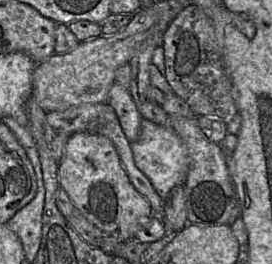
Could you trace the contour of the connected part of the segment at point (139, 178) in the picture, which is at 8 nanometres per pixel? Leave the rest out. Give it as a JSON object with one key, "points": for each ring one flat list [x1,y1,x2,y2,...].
{"points":[[107,102,89,103,73,106,63,111,48,112,44,122,44,134,50,152,56,162,59,163,61,160,69,138,73,134,79,132,102,135,107,137,112,142,132,185,148,200,154,216,161,216,163,213,165,200,158,195,149,179,135,165,131,143,125,136,113,107]]}

